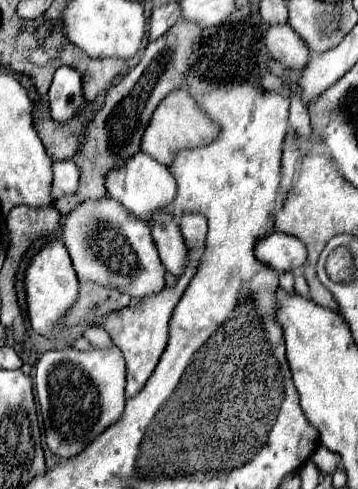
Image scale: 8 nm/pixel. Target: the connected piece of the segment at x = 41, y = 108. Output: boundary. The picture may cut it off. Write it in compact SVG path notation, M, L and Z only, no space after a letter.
M43 99L33 101L33 125L47 149L47 155L53 161L71 159L77 153L77 133L83 129L89 117L91 113L81 113L81 119L77 117L77 123L55 123L49 115L47 103Z

